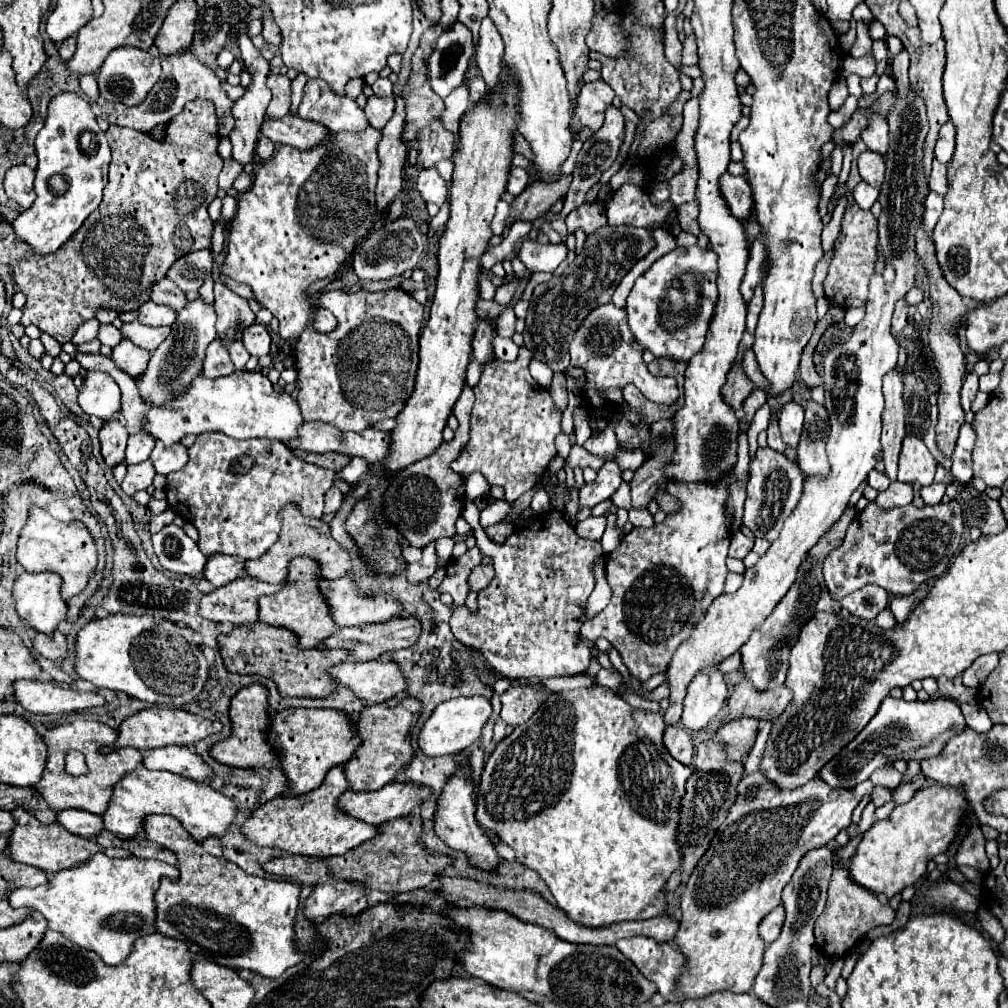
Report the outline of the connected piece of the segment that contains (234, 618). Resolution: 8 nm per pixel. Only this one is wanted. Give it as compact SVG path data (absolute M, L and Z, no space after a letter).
M249 576L237 578L201 598L199 614L213 622L255 624L259 622L259 598L275 594L277 590L281 590L281 586L259 582Z

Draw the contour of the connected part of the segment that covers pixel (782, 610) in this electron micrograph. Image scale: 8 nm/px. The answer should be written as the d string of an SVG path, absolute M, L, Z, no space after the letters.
M807 556L807 560L801 564L801 570L797 574L797 582L789 588L789 592L785 594L785 598L781 598L781 602L775 606L773 614L769 614L769 618L761 624L761 628L757 628L749 642L745 642L745 646L741 646L741 660L743 660L743 668L745 668L745 676L751 678L753 686L759 690L765 688L777 688L781 684L785 684L785 674L789 668L789 650L791 646L797 642L799 630L801 626L817 612L837 612L839 610L839 602L835 602L829 592L825 590L825 578L823 578L823 564L811 562L811 556Z

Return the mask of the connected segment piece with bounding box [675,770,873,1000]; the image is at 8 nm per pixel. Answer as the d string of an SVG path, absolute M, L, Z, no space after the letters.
M761 770L753 774L745 774L741 778L741 782L737 784L737 800L729 808L727 820L713 836L709 850L695 866L681 896L683 918L681 918L679 932L675 936L677 938L675 944L687 956L689 964L681 976L683 988L677 990L679 998L683 1000L701 998L717 990L731 990L737 994L751 990L767 946L765 942L761 942L761 936L757 934L761 918L765 918L765 914L769 914L773 908L781 904L781 890L791 880L793 872L799 866L799 860L809 850L821 848L831 840L835 840L839 830L851 824L851 814L855 806L865 794L871 792L871 788L873 782L865 780L857 784L853 790L843 788L841 794L839 788L833 788L827 782L823 782L819 774L807 784L797 786L793 790L785 790L779 788L775 782L769 782L769 778L761 774Z

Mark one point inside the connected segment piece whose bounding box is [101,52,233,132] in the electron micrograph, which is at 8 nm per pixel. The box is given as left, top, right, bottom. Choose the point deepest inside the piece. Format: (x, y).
(183, 79)

